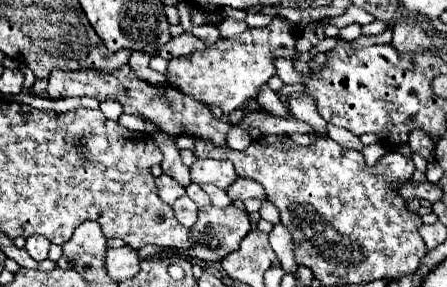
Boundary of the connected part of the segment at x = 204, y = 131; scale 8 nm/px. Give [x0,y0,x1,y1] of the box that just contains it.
[47,64,231,146]

